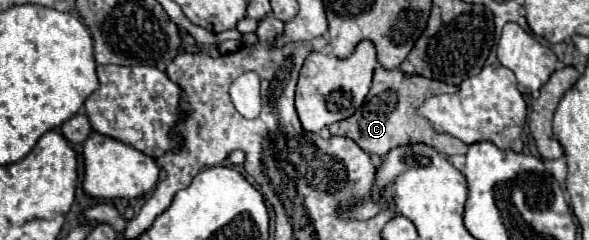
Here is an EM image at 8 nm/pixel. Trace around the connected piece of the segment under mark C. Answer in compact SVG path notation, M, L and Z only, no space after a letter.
M383 67L375 69L373 85L369 95L365 97L365 105L361 105L349 119L343 119L339 123L333 123L329 127L331 135L343 135L353 139L365 153L385 157L393 147L405 147L409 143L423 143L439 151L441 155L465 155L467 145L451 135L437 133L425 119L421 119L415 111L417 107L433 95L443 93L455 93L455 85L447 85L441 81L425 79L419 75L403 75L401 71L389 71Z

